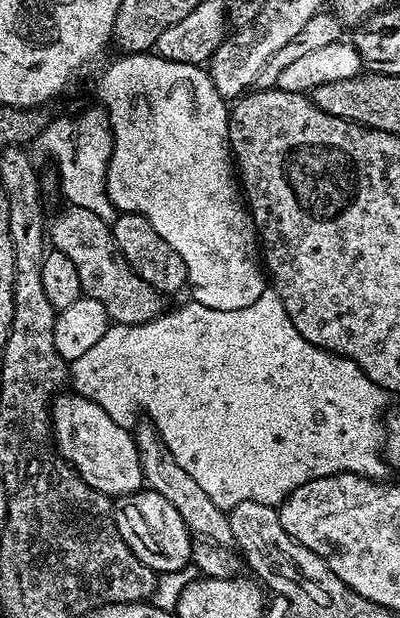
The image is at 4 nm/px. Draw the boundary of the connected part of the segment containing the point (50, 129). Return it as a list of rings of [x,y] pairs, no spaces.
[[[104,108],[85,109],[74,117],[57,117],[37,136],[35,148],[41,153],[50,153],[57,164],[57,181],[68,204],[87,207],[99,219],[112,222],[118,216],[113,199],[107,188],[109,160],[113,157],[113,135]]]

